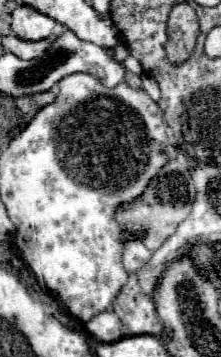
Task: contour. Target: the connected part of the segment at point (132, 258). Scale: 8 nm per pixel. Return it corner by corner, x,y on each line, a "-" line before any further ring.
130,241
124,249
122,263
124,263
124,269
132,273
132,271
138,271
144,263
148,263
150,257
152,257
152,251
146,249
142,241

